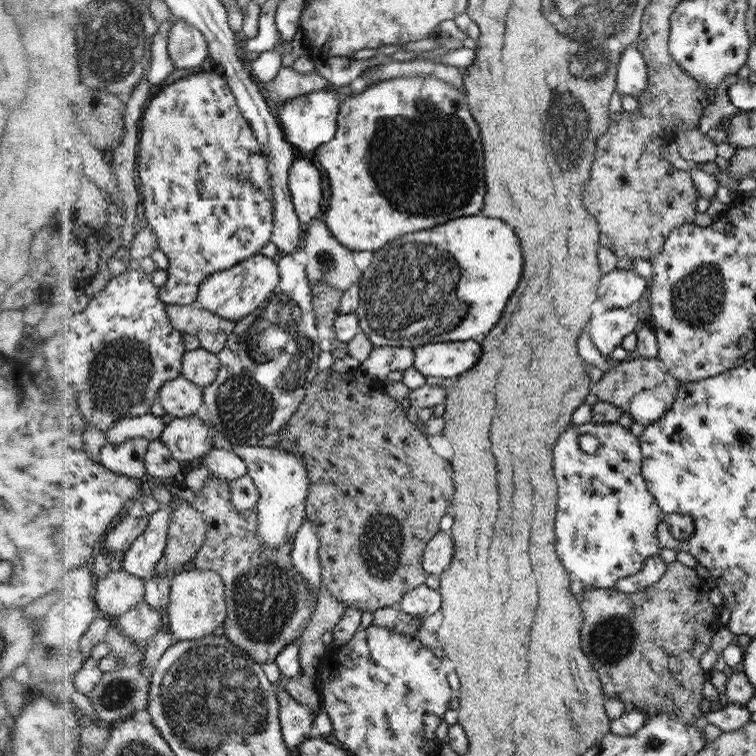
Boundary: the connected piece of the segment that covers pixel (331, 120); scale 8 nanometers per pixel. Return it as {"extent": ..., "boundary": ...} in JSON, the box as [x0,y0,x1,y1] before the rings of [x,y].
{"extent":[278,85,351,154],"boundary":[[[349,85],[339,86],[336,90],[316,90],[304,96],[294,98],[290,102],[284,104],[284,109],[278,114],[283,124],[284,131],[286,131],[287,140],[297,149],[306,154],[316,152],[320,146],[331,142],[334,139],[337,130],[337,117],[339,107],[343,101],[342,97],[350,96],[351,88]]]}

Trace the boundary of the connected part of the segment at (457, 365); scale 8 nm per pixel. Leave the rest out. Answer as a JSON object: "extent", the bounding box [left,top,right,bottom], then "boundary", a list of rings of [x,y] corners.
{"extent":[414,340,482,378],"boundary":[[[465,340],[414,347],[414,368],[425,377],[454,378],[474,368],[482,356],[480,342]]]}

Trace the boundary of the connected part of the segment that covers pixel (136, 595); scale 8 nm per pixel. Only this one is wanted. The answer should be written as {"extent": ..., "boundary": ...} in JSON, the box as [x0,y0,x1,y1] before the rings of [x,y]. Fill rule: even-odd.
{"extent":[97,569,147,618],"boundary":[[[128,569],[109,571],[97,581],[98,603],[102,614],[120,618],[147,601],[147,581]]]}

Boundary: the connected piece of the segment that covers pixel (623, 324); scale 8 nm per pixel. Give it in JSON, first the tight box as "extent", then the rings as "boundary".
{"extent":[587,308,640,358],"boundary":[[[610,308],[597,317],[591,317],[587,331],[598,352],[607,358],[616,346],[621,346],[627,334],[640,326],[633,309]]]}

